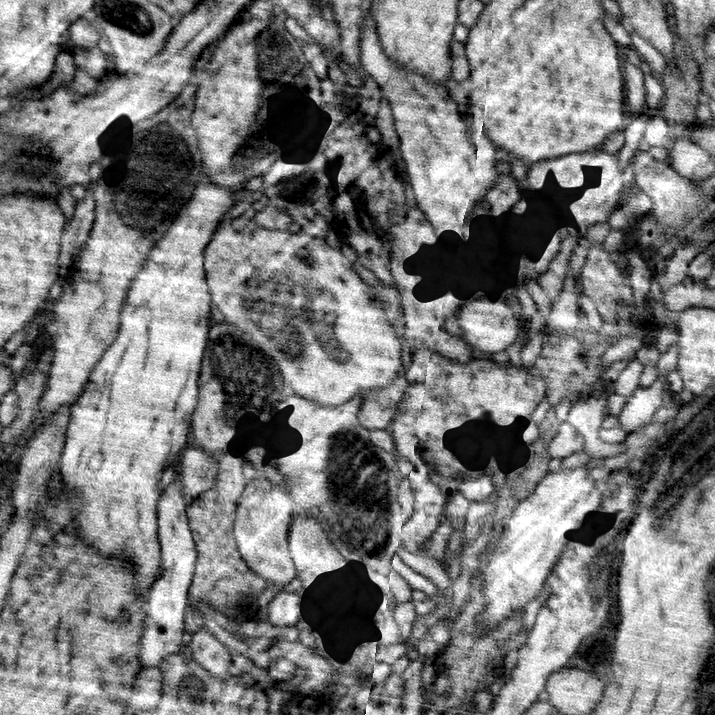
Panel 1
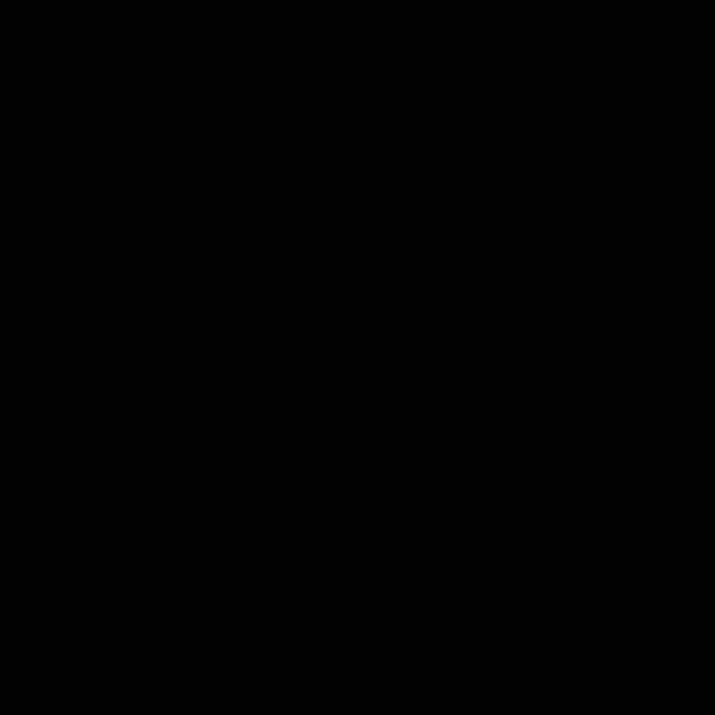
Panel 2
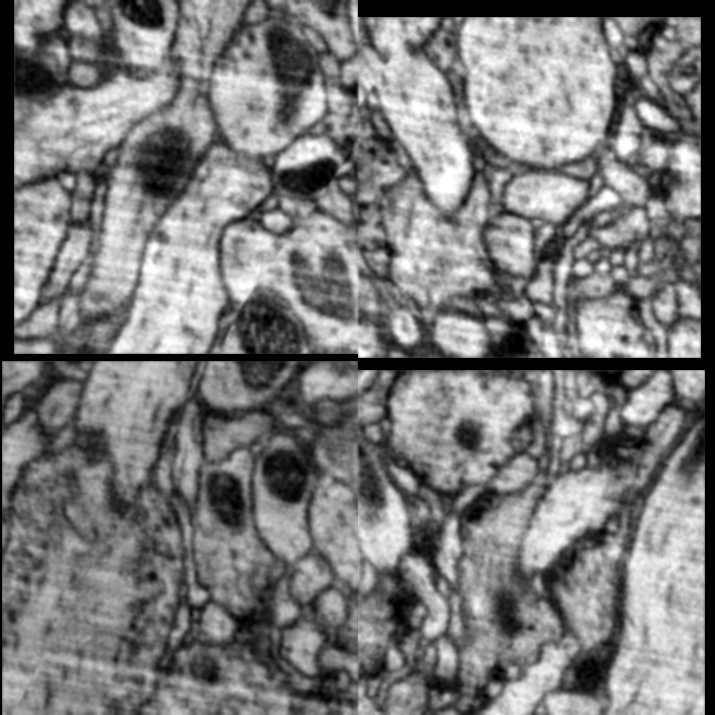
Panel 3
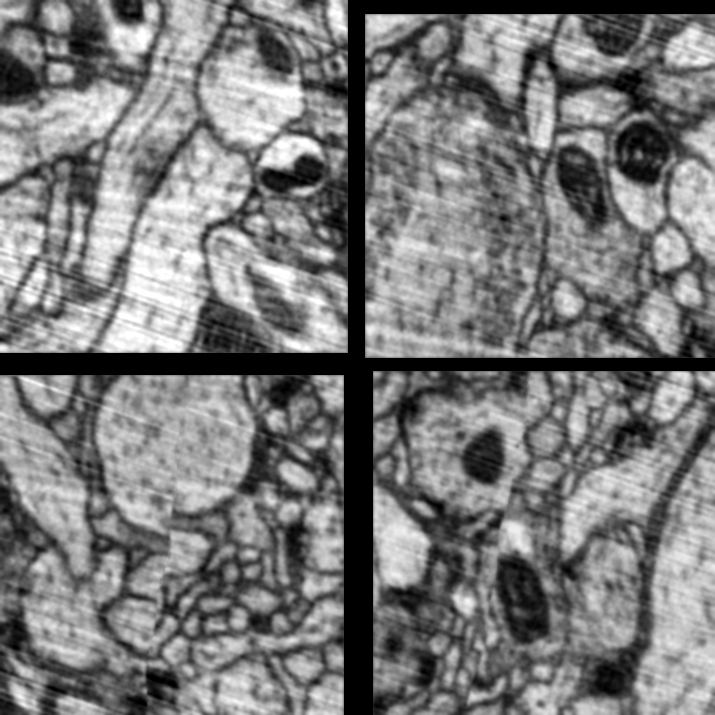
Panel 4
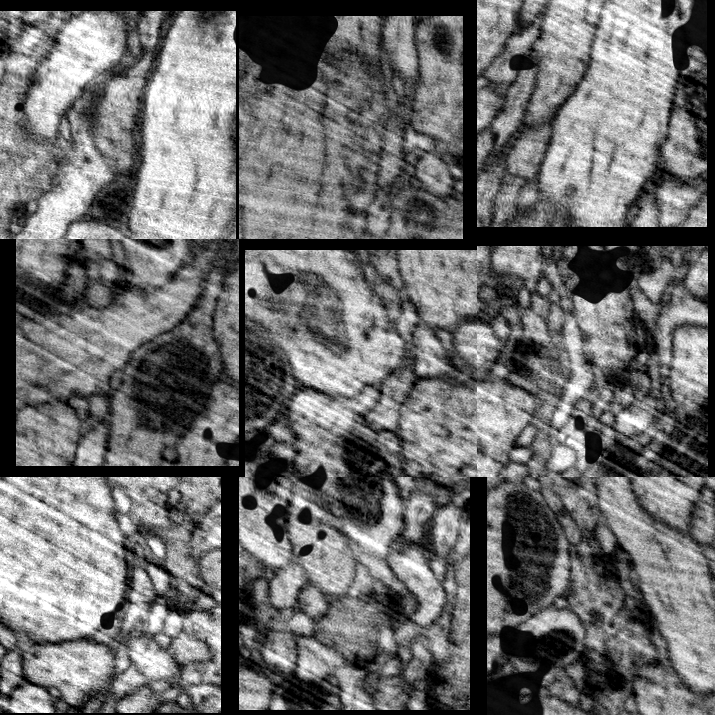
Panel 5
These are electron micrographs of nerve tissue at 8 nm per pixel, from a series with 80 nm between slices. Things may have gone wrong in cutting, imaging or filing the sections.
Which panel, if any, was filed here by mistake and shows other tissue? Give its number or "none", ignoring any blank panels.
none

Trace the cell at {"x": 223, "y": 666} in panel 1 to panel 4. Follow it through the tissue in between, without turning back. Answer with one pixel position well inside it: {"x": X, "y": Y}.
{"x": 566, "y": 299}

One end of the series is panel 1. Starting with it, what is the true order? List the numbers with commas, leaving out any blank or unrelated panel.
1, 5, 3, 4

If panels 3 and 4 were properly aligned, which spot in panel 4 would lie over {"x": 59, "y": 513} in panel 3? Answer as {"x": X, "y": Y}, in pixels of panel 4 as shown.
{"x": 426, "y": 169}

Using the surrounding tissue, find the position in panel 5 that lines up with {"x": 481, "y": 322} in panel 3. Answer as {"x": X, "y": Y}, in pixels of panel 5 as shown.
{"x": 480, "y": 324}

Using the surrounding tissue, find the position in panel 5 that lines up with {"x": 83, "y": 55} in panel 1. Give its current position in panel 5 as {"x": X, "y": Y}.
{"x": 100, "y": 268}

